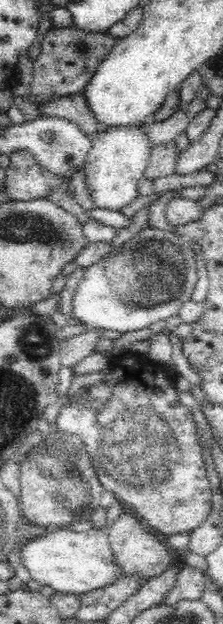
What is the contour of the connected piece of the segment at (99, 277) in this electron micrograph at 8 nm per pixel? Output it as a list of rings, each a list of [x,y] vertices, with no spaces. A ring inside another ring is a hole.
[[[146,227],[90,266],[72,296],[74,317],[98,330],[138,331],[179,314],[198,282],[195,251],[173,232]]]

